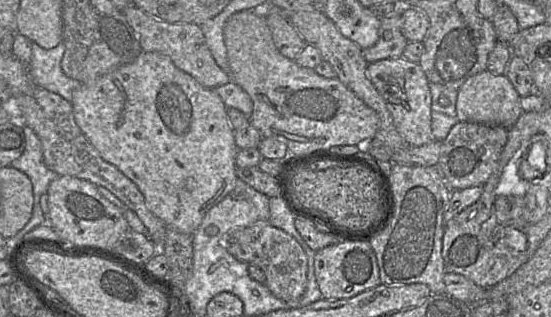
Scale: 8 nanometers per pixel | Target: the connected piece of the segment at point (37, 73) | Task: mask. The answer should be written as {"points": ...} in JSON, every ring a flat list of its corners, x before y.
{"points":[[32,42,29,73,35,86,56,93,71,102,73,91,81,88,83,84,80,81,67,77,63,72,61,61,64,52,64,42,60,42,52,49,44,49]]}

